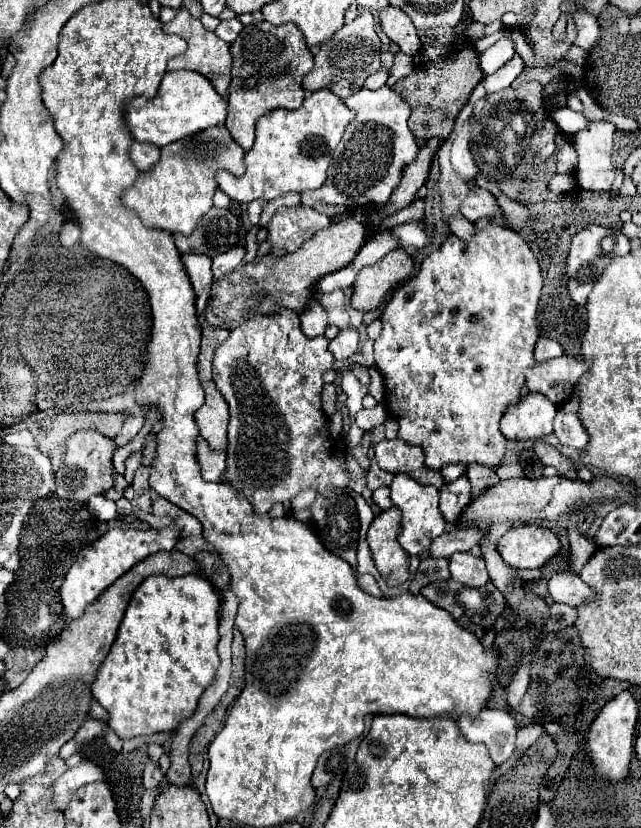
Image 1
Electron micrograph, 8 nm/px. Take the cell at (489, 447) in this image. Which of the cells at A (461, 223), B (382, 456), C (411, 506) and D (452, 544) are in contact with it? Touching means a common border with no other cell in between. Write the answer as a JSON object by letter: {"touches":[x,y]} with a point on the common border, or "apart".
{"A":{"touches":[462,238]},"B":{"touches":[422,450]},"C":"apart","D":"apart"}

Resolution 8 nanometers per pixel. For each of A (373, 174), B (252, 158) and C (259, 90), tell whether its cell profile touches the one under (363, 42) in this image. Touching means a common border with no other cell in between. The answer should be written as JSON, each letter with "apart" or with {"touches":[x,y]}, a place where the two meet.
{"A":{"touches":[353,92]},"B":{"touches":[328,90]},"C":{"touches":[303,78]}}

